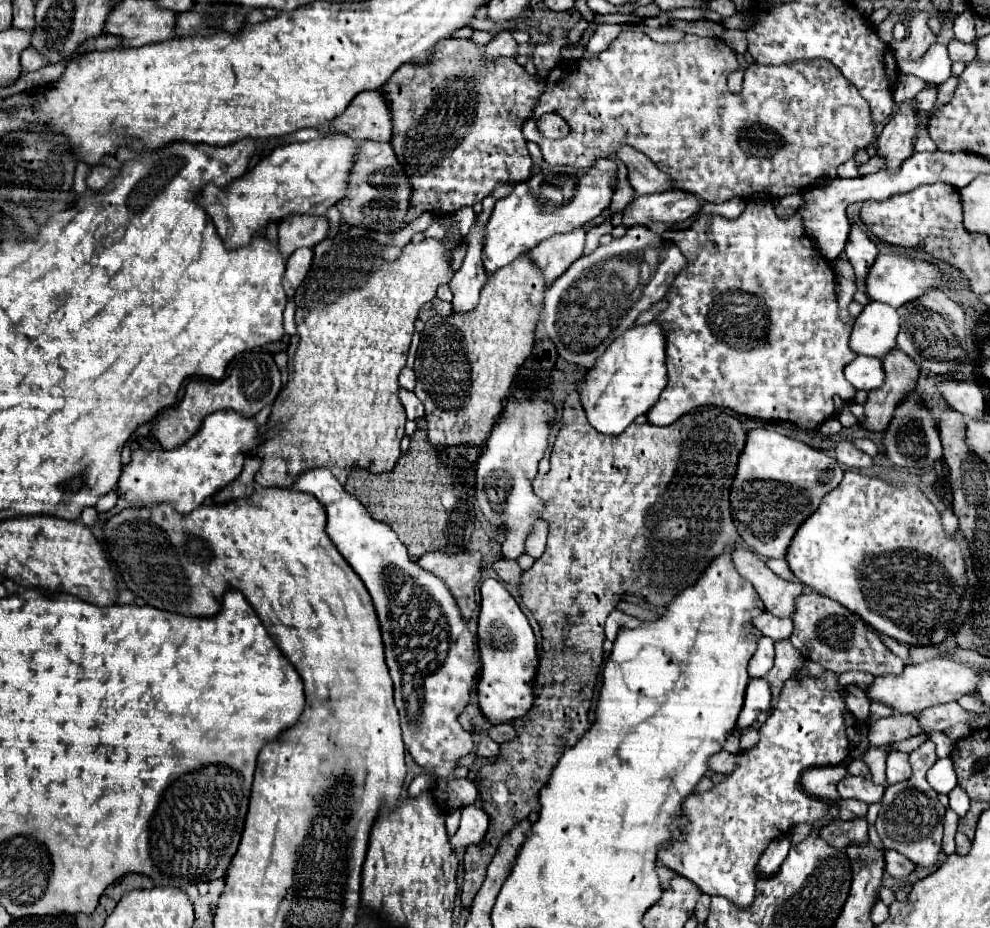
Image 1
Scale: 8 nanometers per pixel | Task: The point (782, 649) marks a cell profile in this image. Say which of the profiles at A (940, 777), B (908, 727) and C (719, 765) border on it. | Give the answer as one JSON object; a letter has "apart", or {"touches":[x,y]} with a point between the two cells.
{"A":"apart","B":"apart","C":"apart"}

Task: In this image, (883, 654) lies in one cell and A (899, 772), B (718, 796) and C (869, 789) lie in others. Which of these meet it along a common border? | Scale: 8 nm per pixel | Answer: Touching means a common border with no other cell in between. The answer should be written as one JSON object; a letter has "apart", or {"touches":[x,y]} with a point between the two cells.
{"A":"apart","B":{"touches":[832,671]},"C":"apart"}

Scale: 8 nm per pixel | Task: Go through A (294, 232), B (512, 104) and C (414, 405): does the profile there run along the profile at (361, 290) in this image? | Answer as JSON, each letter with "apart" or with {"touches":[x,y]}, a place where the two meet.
{"A":{"touches":[319,242]},"B":{"touches":[445,213]},"C":{"touches":[402,404]}}

